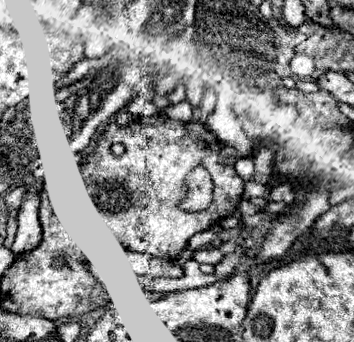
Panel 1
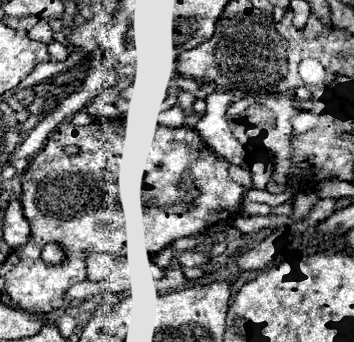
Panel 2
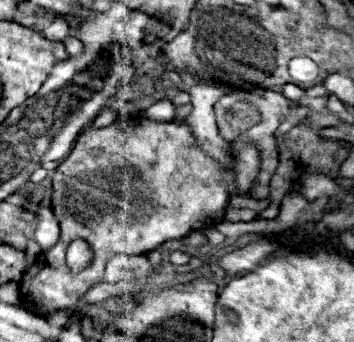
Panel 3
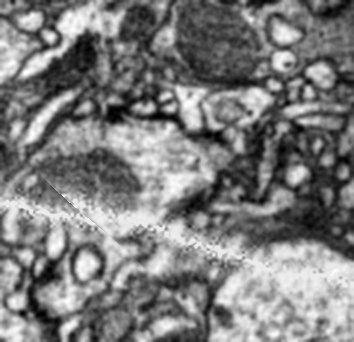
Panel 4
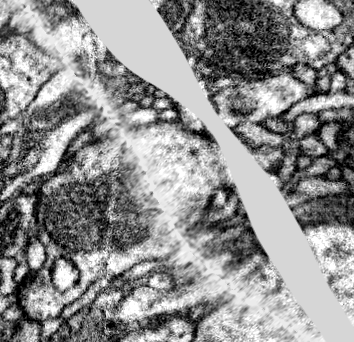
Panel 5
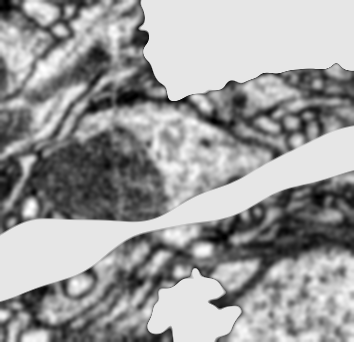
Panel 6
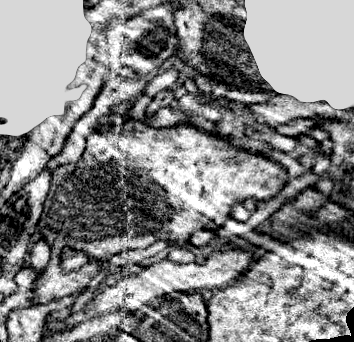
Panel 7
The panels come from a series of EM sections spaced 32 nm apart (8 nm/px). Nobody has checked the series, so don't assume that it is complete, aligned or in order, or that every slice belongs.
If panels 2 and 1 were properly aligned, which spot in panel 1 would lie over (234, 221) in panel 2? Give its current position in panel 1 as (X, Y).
(238, 216)

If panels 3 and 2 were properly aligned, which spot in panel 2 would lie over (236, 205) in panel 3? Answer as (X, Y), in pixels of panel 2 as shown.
(254, 198)

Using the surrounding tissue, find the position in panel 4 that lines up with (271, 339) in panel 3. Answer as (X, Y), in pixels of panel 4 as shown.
(267, 330)

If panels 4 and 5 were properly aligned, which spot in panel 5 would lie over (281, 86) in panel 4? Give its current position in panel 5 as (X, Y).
(310, 75)

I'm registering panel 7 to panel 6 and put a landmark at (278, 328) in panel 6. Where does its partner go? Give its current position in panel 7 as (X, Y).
(273, 317)

